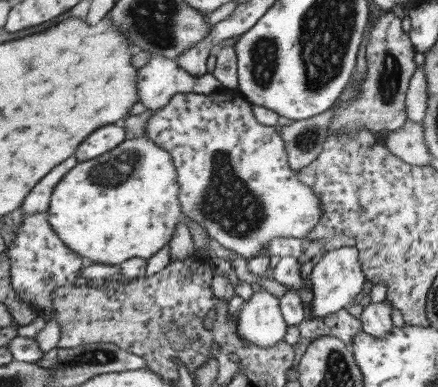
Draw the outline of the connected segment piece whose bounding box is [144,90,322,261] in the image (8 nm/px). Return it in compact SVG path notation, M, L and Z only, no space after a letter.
M238 90L228 94L176 94L172 96L170 103L166 104L162 110L154 111L154 116L146 122L144 135L154 141L156 145L161 146L162 149L166 149L170 153L172 161L174 161L174 168L178 173L178 199L180 199L180 205L182 205L183 216L200 224L207 232L208 238L217 240L226 250L230 250L233 255L245 258L248 261L258 255L265 254L266 244L272 238L305 238L306 234L309 234L310 230L322 218L322 201L320 201L318 195L314 194L314 190L310 189L310 186L304 185L290 168L284 139L282 139L281 134L273 126L266 126L256 121L252 113L251 102L247 101Z

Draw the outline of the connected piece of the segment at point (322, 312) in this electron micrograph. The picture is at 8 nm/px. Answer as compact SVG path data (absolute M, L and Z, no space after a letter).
M345 246L324 252L321 258L316 260L308 280L311 280L311 290L314 296L308 305L312 317L326 317L347 308L362 292L364 282L366 282L366 277L358 260L358 249Z

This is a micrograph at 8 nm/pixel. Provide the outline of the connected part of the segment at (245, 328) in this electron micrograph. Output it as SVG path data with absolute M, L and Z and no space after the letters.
M263 288L253 292L237 314L239 338L259 348L270 349L285 341L288 328L278 296Z

